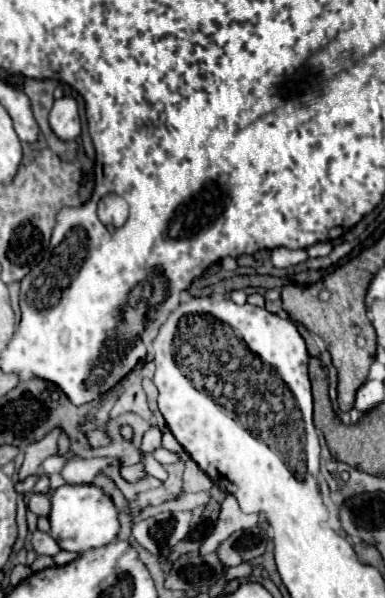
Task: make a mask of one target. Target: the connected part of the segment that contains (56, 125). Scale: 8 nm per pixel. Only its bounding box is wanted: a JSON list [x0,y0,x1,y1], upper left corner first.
[49,97,81,141]

